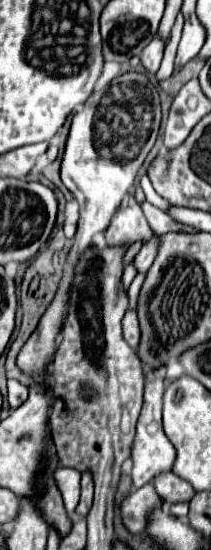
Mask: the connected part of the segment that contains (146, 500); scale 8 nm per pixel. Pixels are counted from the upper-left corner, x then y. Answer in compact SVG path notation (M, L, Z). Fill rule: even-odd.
M146 484L134 492L130 492L122 502L120 502L120 512L122 512L122 524L130 534L138 534L144 530L146 516L152 508L162 506L162 500L158 498L156 490L152 484Z

